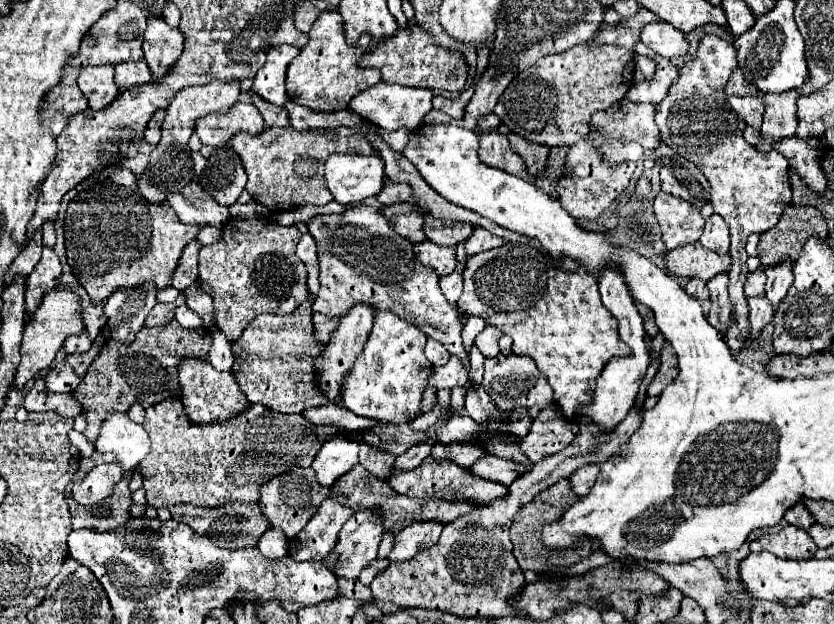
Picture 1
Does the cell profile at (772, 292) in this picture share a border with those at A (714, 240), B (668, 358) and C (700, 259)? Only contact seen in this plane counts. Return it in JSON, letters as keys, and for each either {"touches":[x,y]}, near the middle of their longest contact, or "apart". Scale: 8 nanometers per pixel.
{"A":"apart","B":"apart","C":"apart"}

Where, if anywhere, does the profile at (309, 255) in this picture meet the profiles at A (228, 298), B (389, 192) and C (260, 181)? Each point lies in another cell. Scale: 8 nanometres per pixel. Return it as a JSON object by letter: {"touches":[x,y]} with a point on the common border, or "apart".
{"A":{"touches":[303,263]},"B":"apart","C":"apart"}

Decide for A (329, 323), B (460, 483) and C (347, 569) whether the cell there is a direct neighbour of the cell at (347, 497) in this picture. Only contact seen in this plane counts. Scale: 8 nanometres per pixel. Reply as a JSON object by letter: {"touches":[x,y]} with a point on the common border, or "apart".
{"A":"apart","B":{"touches":[430,497]},"C":{"touches":[380,514]}}

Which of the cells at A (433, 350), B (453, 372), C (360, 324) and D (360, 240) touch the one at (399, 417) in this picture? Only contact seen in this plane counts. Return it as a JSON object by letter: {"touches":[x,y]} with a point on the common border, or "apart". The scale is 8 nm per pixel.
{"A":{"touches":[426,356]},"B":{"touches":[428,377]},"C":{"touches":[357,356]},"D":{"touches":[405,319]}}

